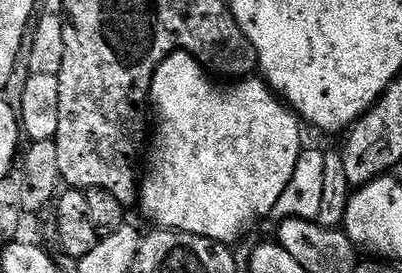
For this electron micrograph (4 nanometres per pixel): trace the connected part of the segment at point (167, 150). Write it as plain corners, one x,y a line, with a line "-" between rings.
173,52
170,56
165,59
162,64
155,70
153,75
153,91
151,93
151,104
152,107
157,107
157,129
152,129
151,139
147,144
147,156
149,152
149,173
142,175
139,180
139,209
146,216
147,219
153,223
153,226
156,226
161,230
172,230
174,232
186,232
187,234
195,234
196,236
201,237
202,240
217,240
220,244
229,246
232,245
232,240
237,240
249,227
252,226
256,220
261,220
264,216
267,218
273,216
273,207
275,202
279,202
279,197
282,196
283,190
287,190
287,182
291,182
291,174
295,174
295,162
299,162
301,153
303,151
303,143
301,144
301,128
302,125
299,123
298,117
294,115
292,111
283,103
280,96
265,83
264,79
261,78
246,78
244,80
238,80
236,82
218,82
210,73
206,72
202,68
201,63
195,59
193,56
188,56
185,52

